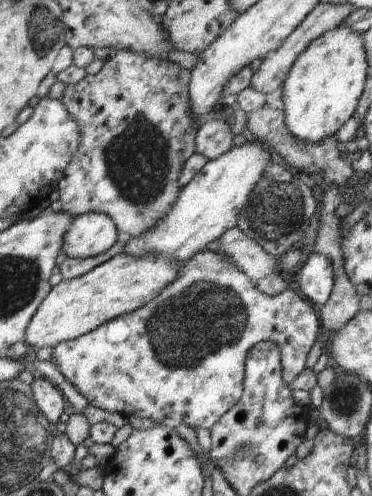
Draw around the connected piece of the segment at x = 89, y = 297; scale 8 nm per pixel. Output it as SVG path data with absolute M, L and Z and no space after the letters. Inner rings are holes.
M148 252L144 255L122 253L96 266L92 271L52 287L32 316L25 331L28 345L47 348L69 342L94 331L106 322L152 301L177 278L183 263Z

